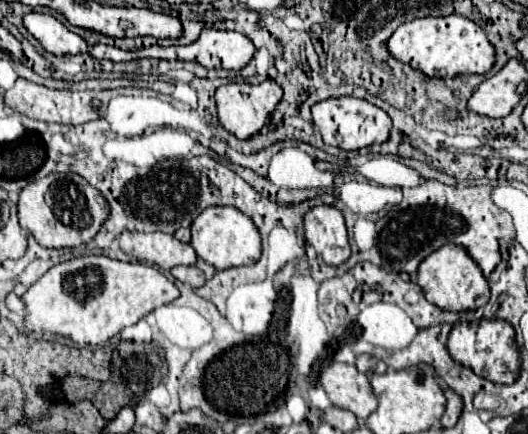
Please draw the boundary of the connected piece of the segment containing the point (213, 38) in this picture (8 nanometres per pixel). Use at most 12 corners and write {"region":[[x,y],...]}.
{"region":[[204,29],[192,45],[122,51],[102,45],[110,61],[162,57],[206,69],[242,69],[254,43],[238,31]]}

